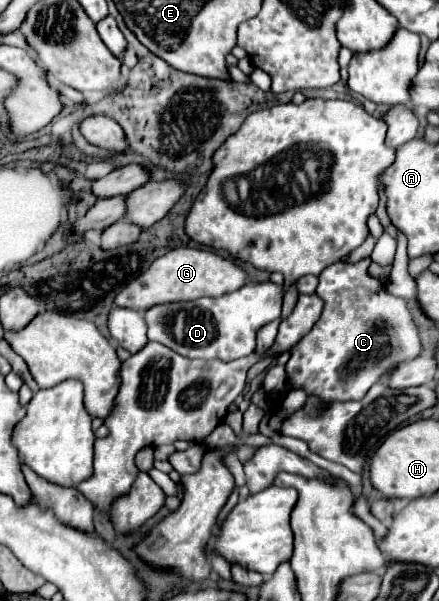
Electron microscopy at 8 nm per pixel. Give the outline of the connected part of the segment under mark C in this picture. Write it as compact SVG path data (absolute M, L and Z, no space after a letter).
M338 260L326 266L318 276L316 294L324 298L324 312L314 328L290 350L290 360L286 364L286 374L292 380L294 388L302 386L306 394L316 394L324 402L330 400L358 400L364 398L366 390L378 382L378 378L392 366L412 360L420 354L418 330L408 312L406 300L392 296L386 286L368 274L368 260L346 262Z

